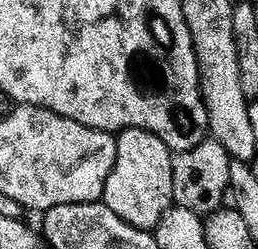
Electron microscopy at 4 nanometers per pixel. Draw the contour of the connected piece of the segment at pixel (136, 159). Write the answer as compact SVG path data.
M125 129L118 134L115 142L117 159L109 179L105 183L102 204L109 206L120 222L126 223L132 230L154 230L164 213L172 208L173 163L175 158L171 148L148 129Z

